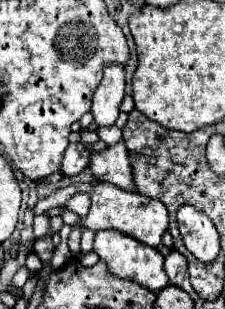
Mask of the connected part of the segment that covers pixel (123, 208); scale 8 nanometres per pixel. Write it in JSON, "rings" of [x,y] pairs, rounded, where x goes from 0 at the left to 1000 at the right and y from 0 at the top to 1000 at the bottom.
{"rings":[[[444,586],[320,592],[320,599],[284,605],[284,612],[240,618],[222,638],[178,644],[169,663],[151,670],[151,689],[178,696],[178,689],[204,689],[231,670],[284,670],[338,625],[391,625],[409,663],[400,663],[391,696],[356,702],[347,722],[320,735],[302,799],[311,799],[311,812],[329,825],[356,819],[356,767],[364,767],[373,741],[400,741],[418,754],[444,748],[444,741],[507,741],[507,748],[533,748],[533,754],[551,754],[569,767],[596,767],[604,780],[622,780],[622,786],[640,786],[658,799],[702,799],[711,793],[720,754],[747,741],[747,683],[738,683],[738,670],[702,644],[667,644],[667,638],[640,638],[640,631],[613,631],[613,625],[542,618],[498,592],[444,592]]]}

